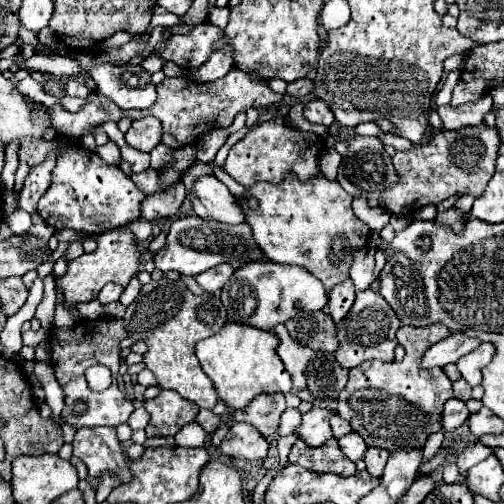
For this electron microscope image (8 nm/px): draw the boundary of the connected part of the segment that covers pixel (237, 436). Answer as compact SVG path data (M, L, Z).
M233 423L227 437L221 443L221 451L231 457L257 461L267 457L269 441L267 437L259 435L259 431L249 423Z

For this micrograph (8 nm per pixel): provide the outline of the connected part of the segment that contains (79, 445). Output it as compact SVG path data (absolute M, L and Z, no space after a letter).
M83 427L75 433L73 439L73 457L81 459L91 477L99 477L105 473L115 475L121 483L129 483L131 481L131 457L125 453L125 447L121 447L121 441L117 439L115 427Z

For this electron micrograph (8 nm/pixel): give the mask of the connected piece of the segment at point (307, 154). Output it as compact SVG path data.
M275 117L261 123L257 129L249 131L241 141L237 141L227 155L223 169L241 185L253 187L259 181L281 183L289 173L295 173L299 181L313 179L321 175L319 155L321 155L321 137L313 131L299 131L289 125L287 117Z

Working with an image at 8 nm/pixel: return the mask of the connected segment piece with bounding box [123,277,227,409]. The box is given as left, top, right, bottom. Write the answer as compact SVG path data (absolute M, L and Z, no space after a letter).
M167 277L143 285L137 299L123 315L129 337L147 343L149 349L143 355L143 361L157 377L161 389L175 389L181 397L195 401L205 409L215 407L217 391L195 357L195 345L197 341L215 335L225 325L225 321L227 311L217 297L193 295L181 279L171 281Z

